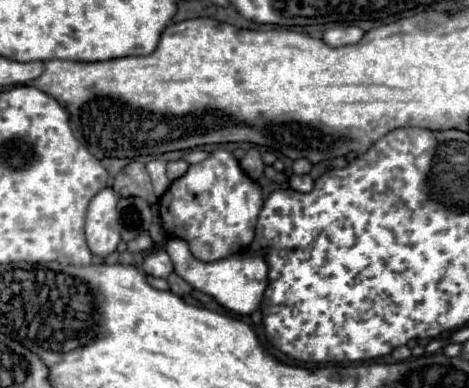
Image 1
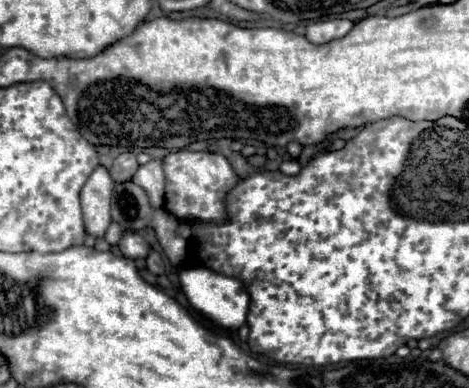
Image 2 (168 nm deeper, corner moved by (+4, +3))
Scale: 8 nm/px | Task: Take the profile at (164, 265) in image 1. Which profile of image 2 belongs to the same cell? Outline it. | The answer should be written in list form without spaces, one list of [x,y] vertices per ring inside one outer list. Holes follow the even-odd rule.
[[[123,230],[121,240],[117,244],[123,252],[125,258],[145,258],[149,254],[149,244],[145,242],[145,238],[139,232],[133,230]]]

